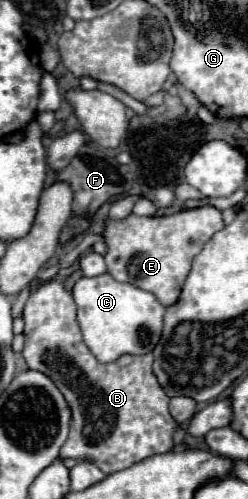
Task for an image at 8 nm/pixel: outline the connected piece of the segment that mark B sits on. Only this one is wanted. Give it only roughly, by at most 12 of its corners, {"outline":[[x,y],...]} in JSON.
{"outline":[[57,280],[29,294],[27,368],[71,408],[61,458],[111,474],[173,450],[151,354],[101,364]]}

